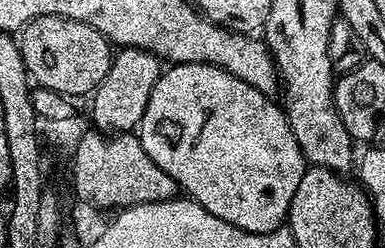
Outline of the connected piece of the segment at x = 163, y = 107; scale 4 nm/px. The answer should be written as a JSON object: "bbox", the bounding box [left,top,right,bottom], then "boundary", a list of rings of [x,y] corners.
{"bbox":[136,64,308,232],"boundary":[[[170,64],[158,77],[156,86],[152,86],[152,94],[148,98],[148,110],[144,110],[144,118],[136,129],[136,135],[141,140],[148,158],[164,170],[178,184],[179,189],[189,199],[195,200],[208,214],[216,214],[224,222],[238,227],[245,232],[274,232],[277,228],[283,227],[287,223],[292,206],[292,198],[296,194],[296,186],[300,186],[300,178],[304,178],[308,167],[306,157],[303,156],[300,146],[290,129],[290,123],[286,121],[285,111],[281,107],[274,105],[275,101],[271,97],[260,94],[248,82],[240,82],[232,74],[228,74],[223,68],[217,68],[211,64]]]}

